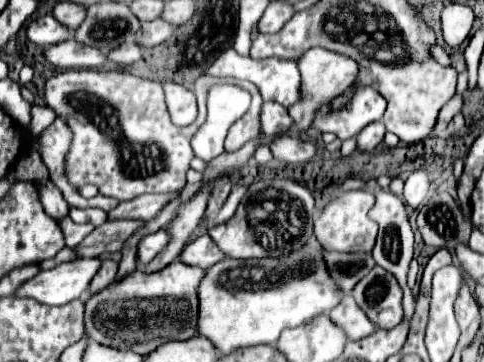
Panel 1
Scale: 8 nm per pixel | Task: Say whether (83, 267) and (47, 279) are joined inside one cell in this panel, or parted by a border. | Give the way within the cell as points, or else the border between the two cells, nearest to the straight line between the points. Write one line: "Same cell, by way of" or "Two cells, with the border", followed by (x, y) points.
Same cell, by way of (68, 277)

